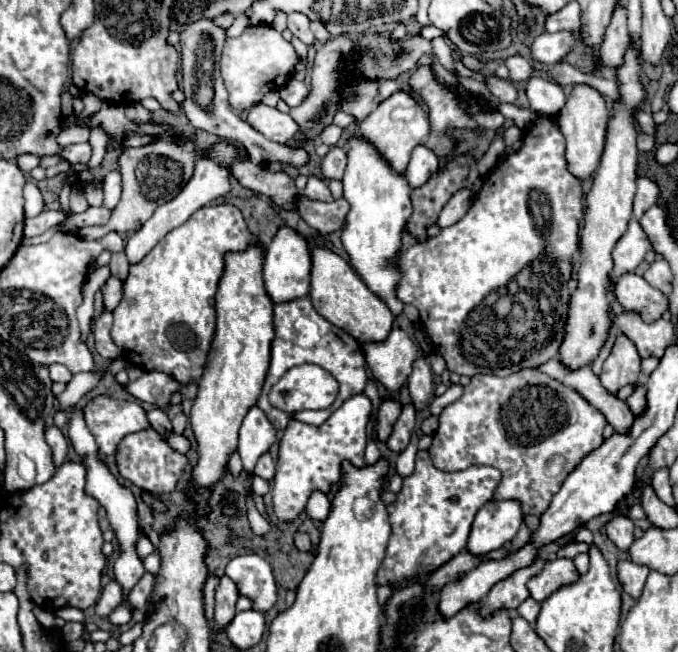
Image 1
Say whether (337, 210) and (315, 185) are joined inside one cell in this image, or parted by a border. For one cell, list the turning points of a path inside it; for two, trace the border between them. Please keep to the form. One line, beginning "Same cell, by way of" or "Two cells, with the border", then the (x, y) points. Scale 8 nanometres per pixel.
Two cells, with the border (302, 192), (307, 198), (309, 198), (309, 200), (318, 200), (321, 202), (330, 202), (334, 200)

